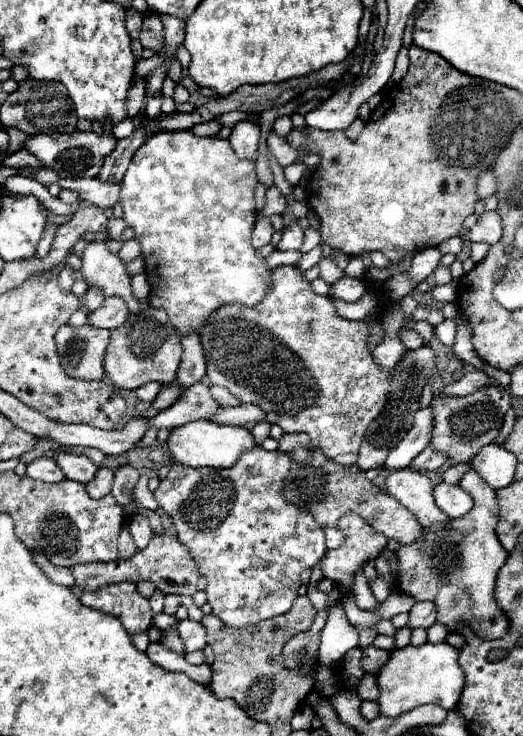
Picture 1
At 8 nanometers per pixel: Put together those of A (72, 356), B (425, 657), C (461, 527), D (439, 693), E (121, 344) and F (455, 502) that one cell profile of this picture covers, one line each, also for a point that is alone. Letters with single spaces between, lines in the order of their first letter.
A
B D
C
E
F

